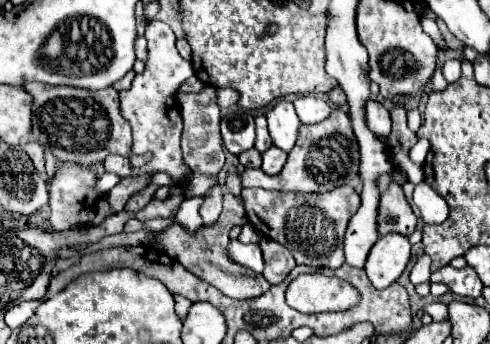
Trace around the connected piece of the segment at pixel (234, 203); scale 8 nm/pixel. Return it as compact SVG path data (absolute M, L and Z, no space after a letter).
M224 190L224 210L222 210L218 224L214 228L210 226L210 228L198 228L196 232L188 232L188 228L184 228L180 222L174 220L164 232L148 232L148 236L150 236L152 246L160 246L168 256L172 256L172 260L178 260L184 268L192 270L202 280L216 286L222 294L226 294L230 298L238 298L238 300L240 298L256 298L270 288L270 282L262 274L256 274L256 272L232 262L226 252L226 248L230 244L230 236L228 236L230 230L236 224L246 224L246 222L248 222L248 218L244 212L242 198Z

